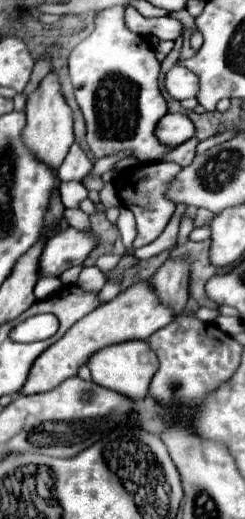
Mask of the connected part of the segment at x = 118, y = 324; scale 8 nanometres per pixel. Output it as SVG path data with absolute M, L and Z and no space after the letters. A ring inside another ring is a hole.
M139 282L139 284L123 290L113 300L99 306L91 314L87 314L81 322L77 322L77 326L67 330L67 334L61 340L57 340L53 346L49 346L33 362L33 368L29 372L29 378L27 378L21 394L39 394L39 392L53 390L63 380L77 376L77 370L83 364L87 364L89 356L99 352L103 346L121 344L121 342L129 342L129 340L147 340L155 330L159 330L161 326L167 326L173 318L175 318L173 312L159 302L159 298L155 296L149 282Z

